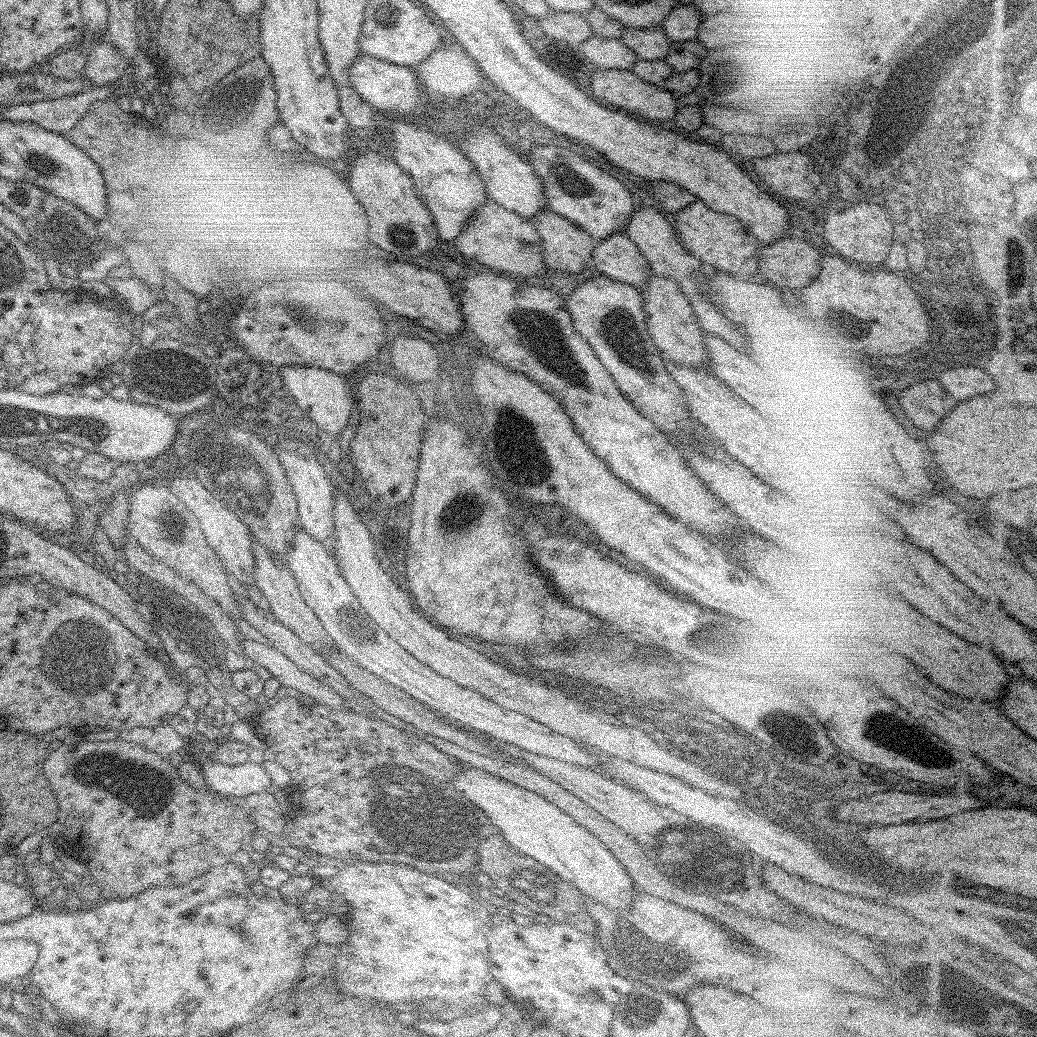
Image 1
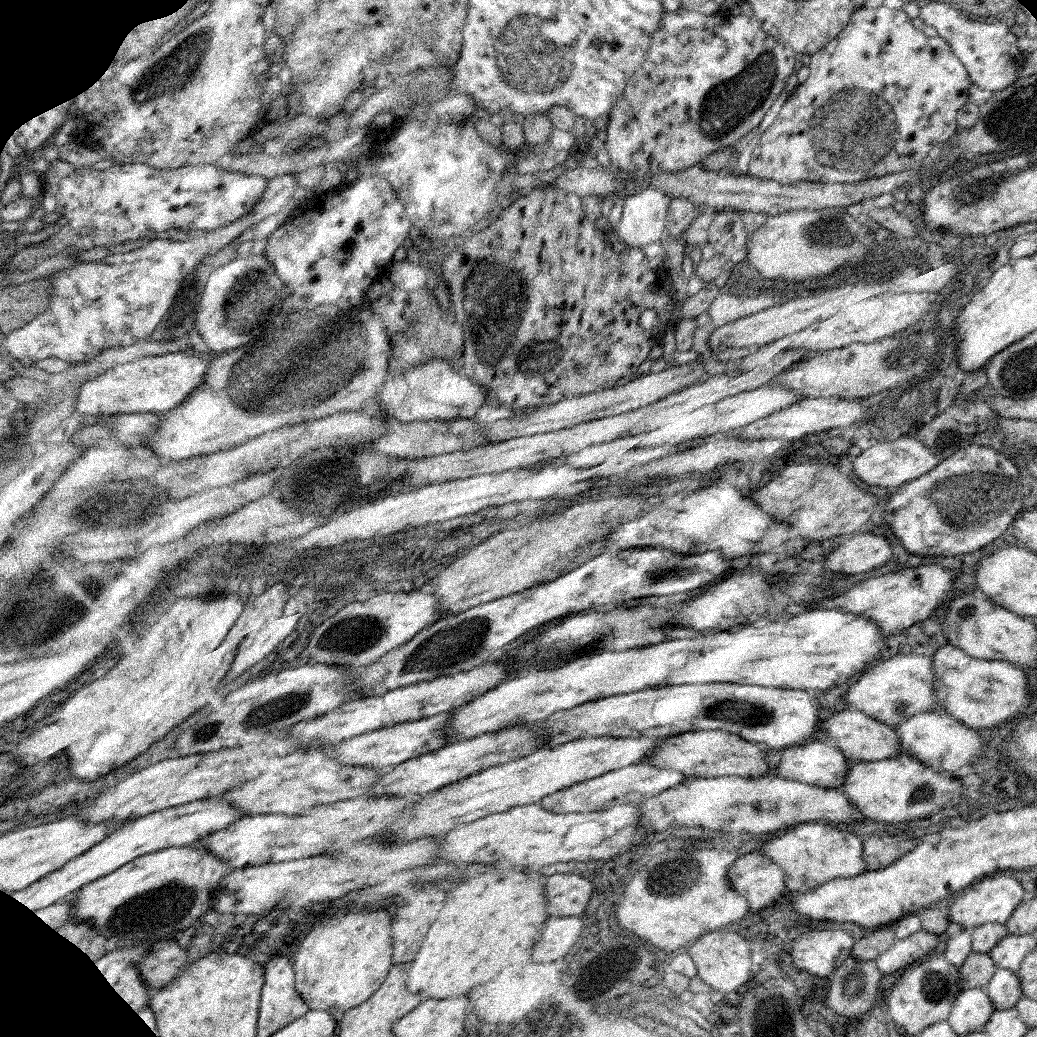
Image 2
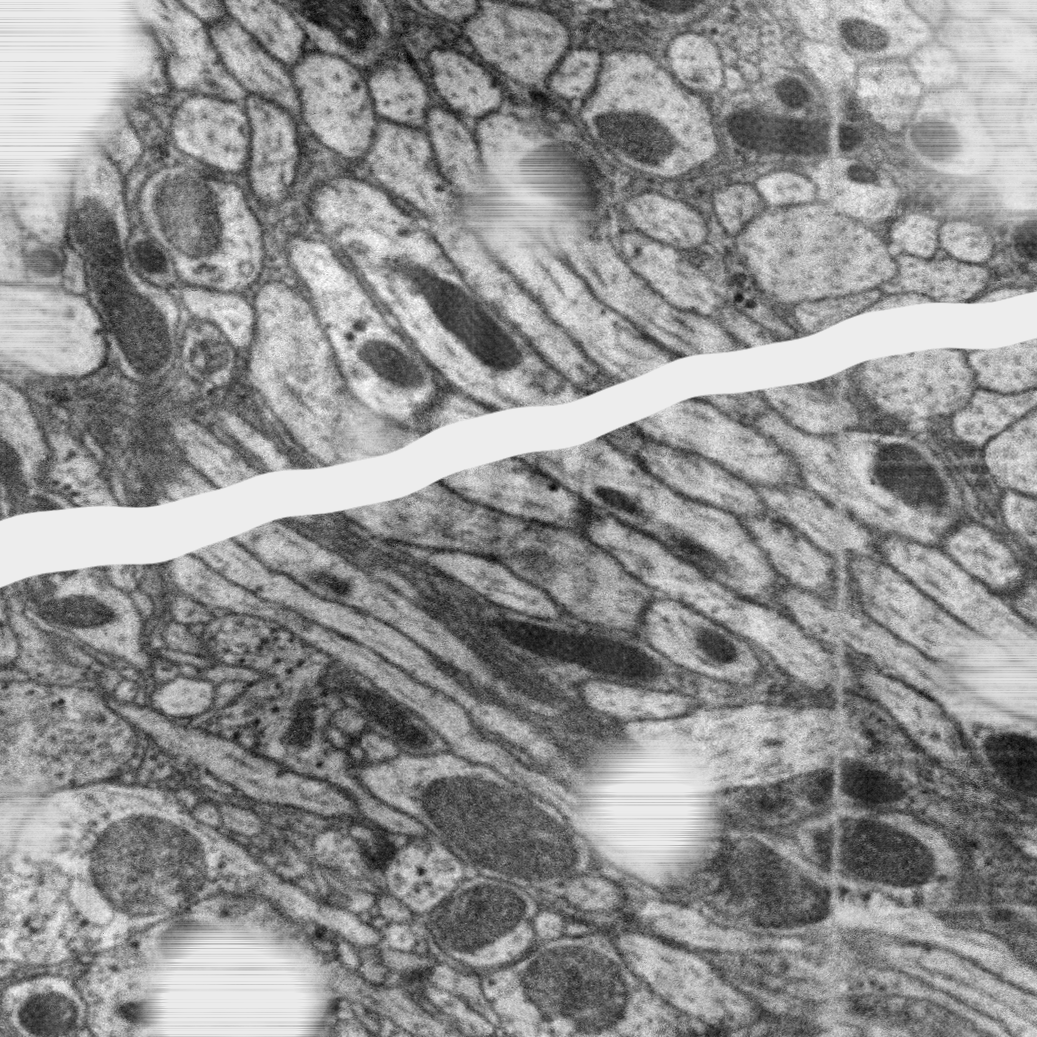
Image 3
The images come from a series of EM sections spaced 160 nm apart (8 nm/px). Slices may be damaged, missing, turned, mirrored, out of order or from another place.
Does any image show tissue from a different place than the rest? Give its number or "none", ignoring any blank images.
none

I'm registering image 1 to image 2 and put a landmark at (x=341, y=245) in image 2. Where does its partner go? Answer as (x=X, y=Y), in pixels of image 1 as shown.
(x=546, y=971)

